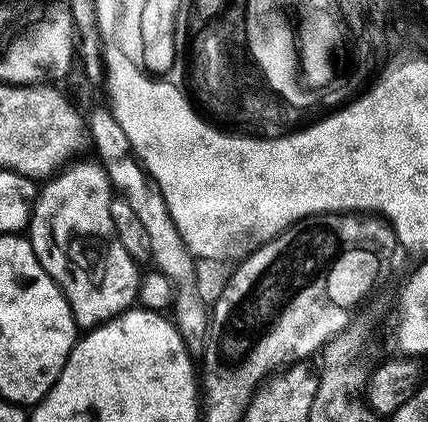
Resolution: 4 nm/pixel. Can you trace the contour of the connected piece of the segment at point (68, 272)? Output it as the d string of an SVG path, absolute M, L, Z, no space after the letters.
M99 160L65 164L55 175L39 186L31 204L26 236L46 267L46 275L58 283L70 303L77 326L87 331L125 309L137 304L140 295L141 266L122 247L110 215L114 186Z

